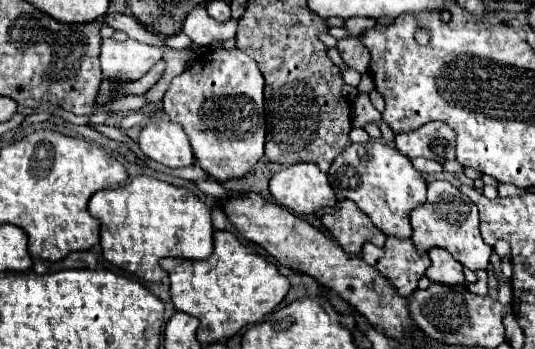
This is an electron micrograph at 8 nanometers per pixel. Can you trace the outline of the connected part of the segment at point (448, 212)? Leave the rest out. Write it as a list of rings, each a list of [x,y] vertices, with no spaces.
[[[435,180],[427,188],[427,202],[411,212],[413,226],[413,244],[419,252],[429,252],[431,248],[447,250],[457,262],[469,270],[487,270],[491,248],[481,240],[479,234],[479,212],[477,206],[457,192],[457,188],[445,180]]]

